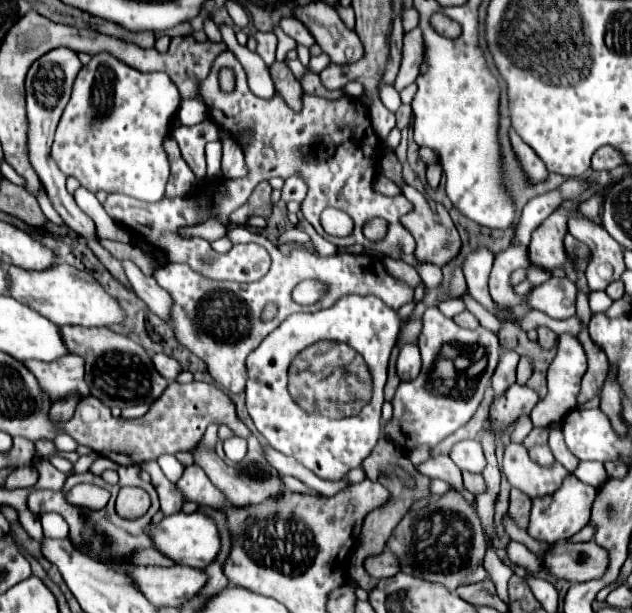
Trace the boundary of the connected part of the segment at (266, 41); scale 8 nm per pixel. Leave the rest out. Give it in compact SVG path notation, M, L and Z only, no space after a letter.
M261 32L254 34L257 40L257 54L263 58L267 66L271 66L276 61L277 37L273 32L267 32L264 35Z

